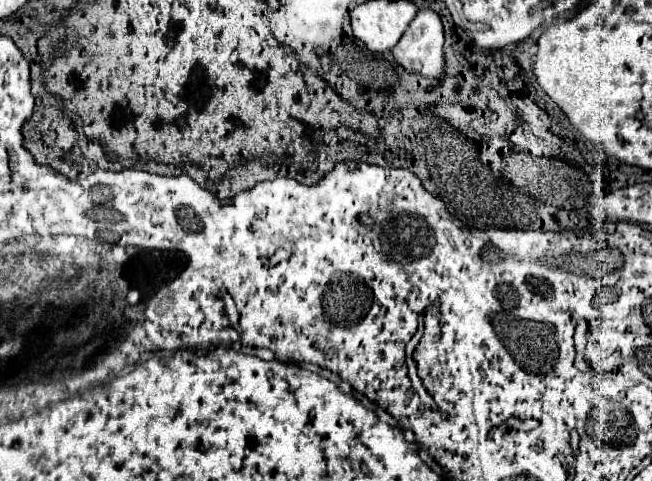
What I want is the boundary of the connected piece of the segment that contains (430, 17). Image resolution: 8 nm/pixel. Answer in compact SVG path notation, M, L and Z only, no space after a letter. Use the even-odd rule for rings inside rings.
M422 9L392 53L396 63L402 65L408 73L442 79L446 59L444 31L438 13L432 9Z

